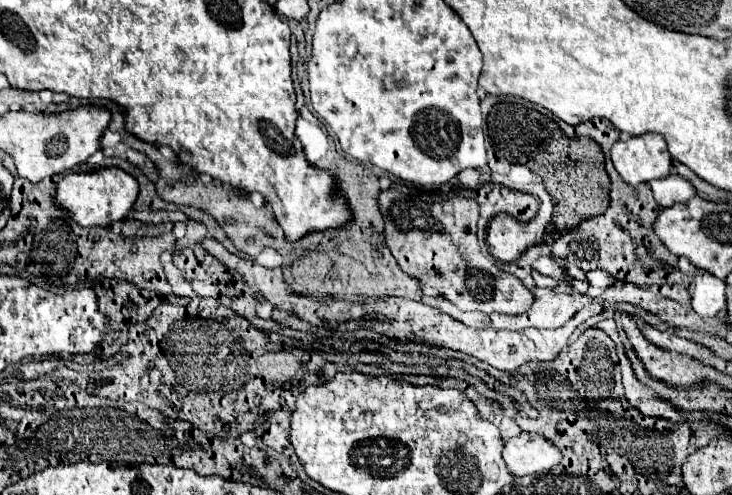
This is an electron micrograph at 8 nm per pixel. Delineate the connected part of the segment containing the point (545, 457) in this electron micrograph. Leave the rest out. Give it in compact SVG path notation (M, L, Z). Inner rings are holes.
M527 432L507 440L503 450L503 460L507 462L507 468L511 468L513 476L549 472L561 462L561 458L561 450L551 440Z

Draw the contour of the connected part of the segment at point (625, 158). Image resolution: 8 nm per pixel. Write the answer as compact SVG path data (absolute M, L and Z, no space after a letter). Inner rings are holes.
M647 134L629 140L617 140L611 148L611 160L619 176L627 184L651 182L667 178L673 170L673 160L663 136Z

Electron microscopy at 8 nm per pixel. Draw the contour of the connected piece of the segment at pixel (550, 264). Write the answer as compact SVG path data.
M547 256L537 258L533 268L539 270L543 276L551 276L551 278L559 278L559 280L565 280L565 276L567 276L567 272L559 264L555 264L551 258L547 258Z

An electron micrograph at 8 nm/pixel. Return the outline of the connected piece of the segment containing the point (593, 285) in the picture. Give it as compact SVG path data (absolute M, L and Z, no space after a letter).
M601 270L585 272L585 278L587 278L587 282L589 282L589 290L587 290L587 294L593 296L593 298L595 298L597 294L601 294L609 284L615 282L615 278L611 278L607 272L601 272Z

